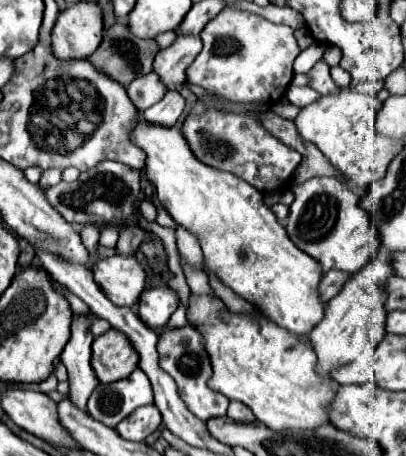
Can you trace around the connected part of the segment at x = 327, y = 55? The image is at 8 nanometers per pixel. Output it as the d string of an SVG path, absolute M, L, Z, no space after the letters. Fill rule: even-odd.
M330 45L327 47L322 59L329 67L332 67L339 65L341 56L342 54L340 49L336 46Z

